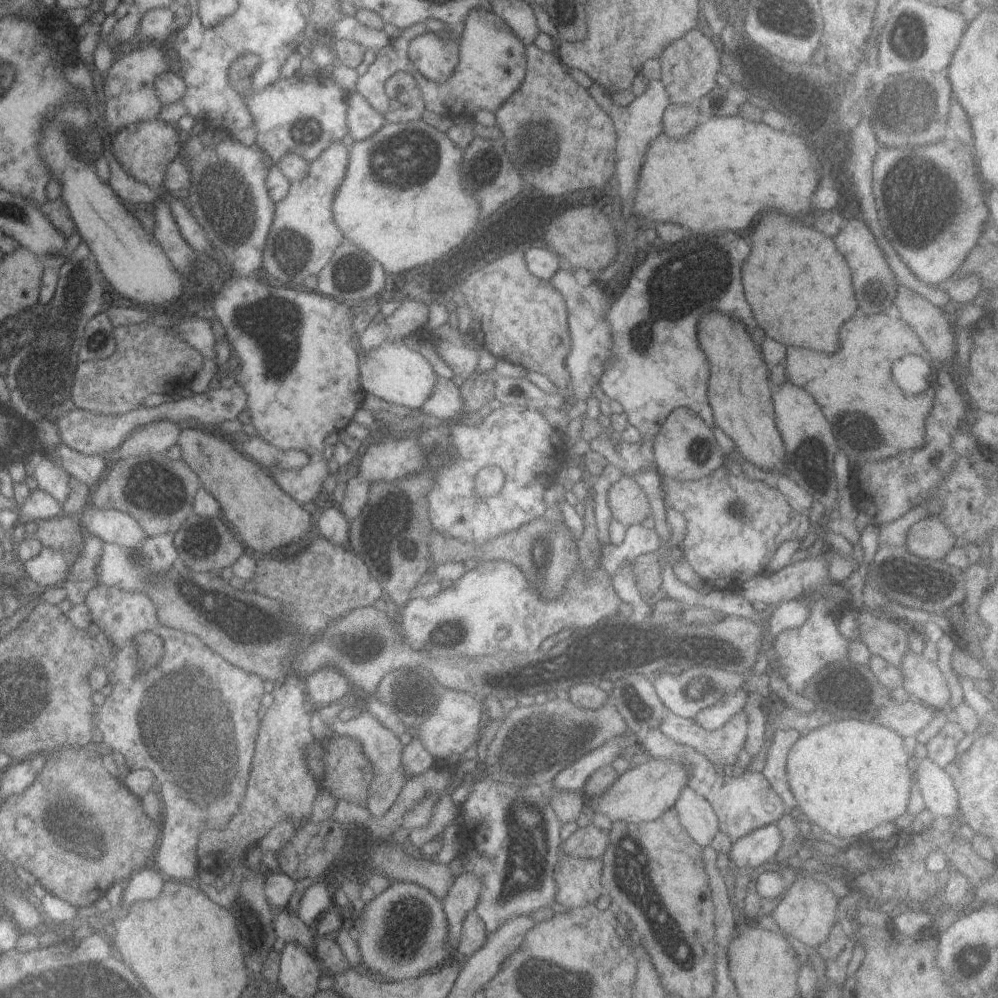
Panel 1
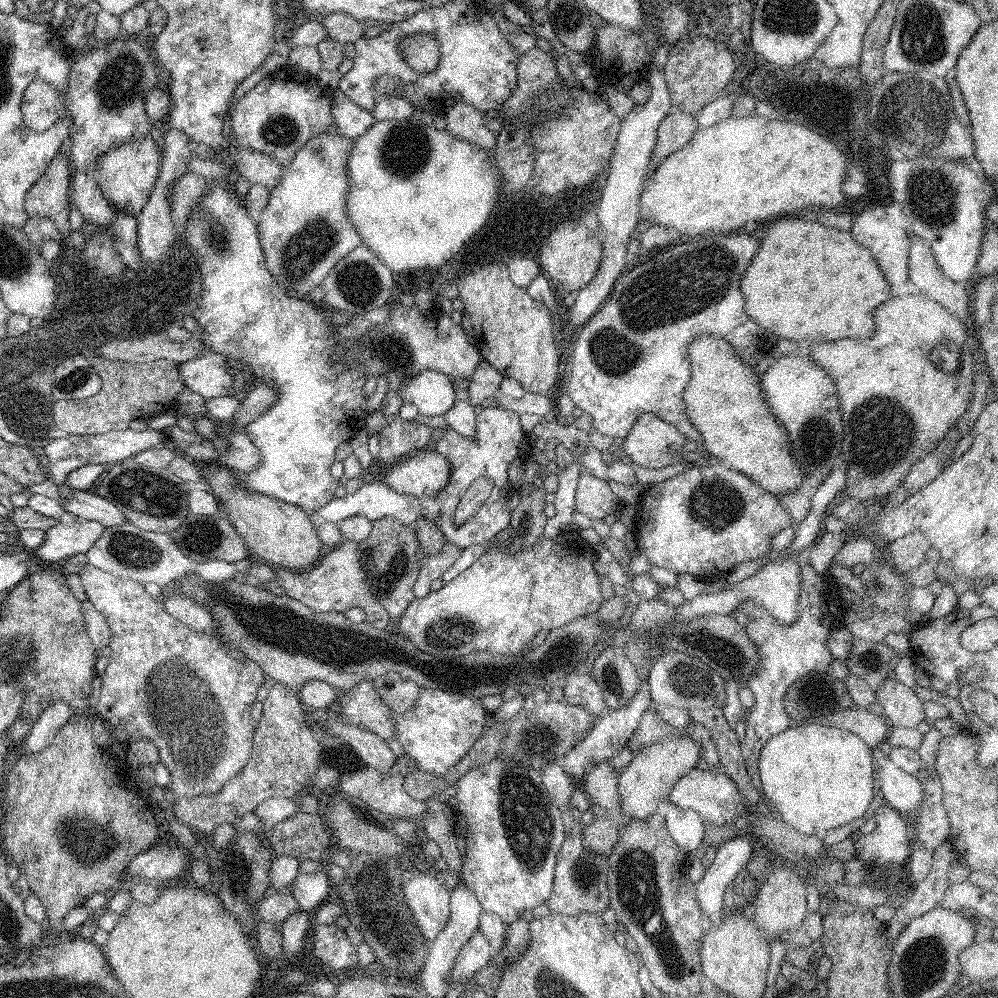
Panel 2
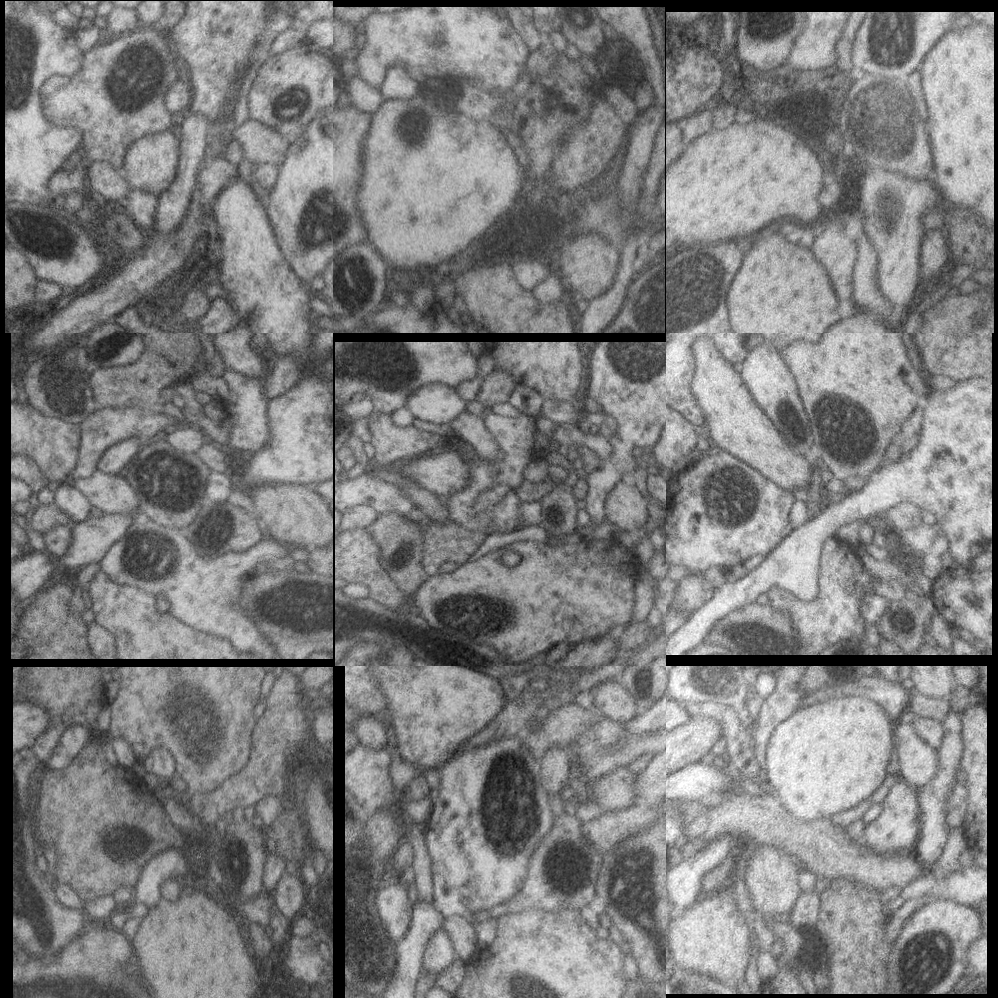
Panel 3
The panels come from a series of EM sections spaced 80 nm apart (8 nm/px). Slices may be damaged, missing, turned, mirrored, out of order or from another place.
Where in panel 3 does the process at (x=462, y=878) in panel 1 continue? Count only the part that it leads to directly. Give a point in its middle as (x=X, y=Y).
(x=398, y=997)

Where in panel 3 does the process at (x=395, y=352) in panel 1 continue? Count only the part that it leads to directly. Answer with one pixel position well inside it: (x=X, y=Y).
(x=439, y=404)

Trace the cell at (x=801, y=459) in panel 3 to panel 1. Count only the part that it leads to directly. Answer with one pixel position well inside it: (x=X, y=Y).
(x=741, y=396)

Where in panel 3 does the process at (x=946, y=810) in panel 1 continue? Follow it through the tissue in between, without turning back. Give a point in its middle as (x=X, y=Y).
(x=918, y=764)

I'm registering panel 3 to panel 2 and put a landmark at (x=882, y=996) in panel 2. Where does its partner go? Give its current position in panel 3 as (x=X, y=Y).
(x=890, y=985)

